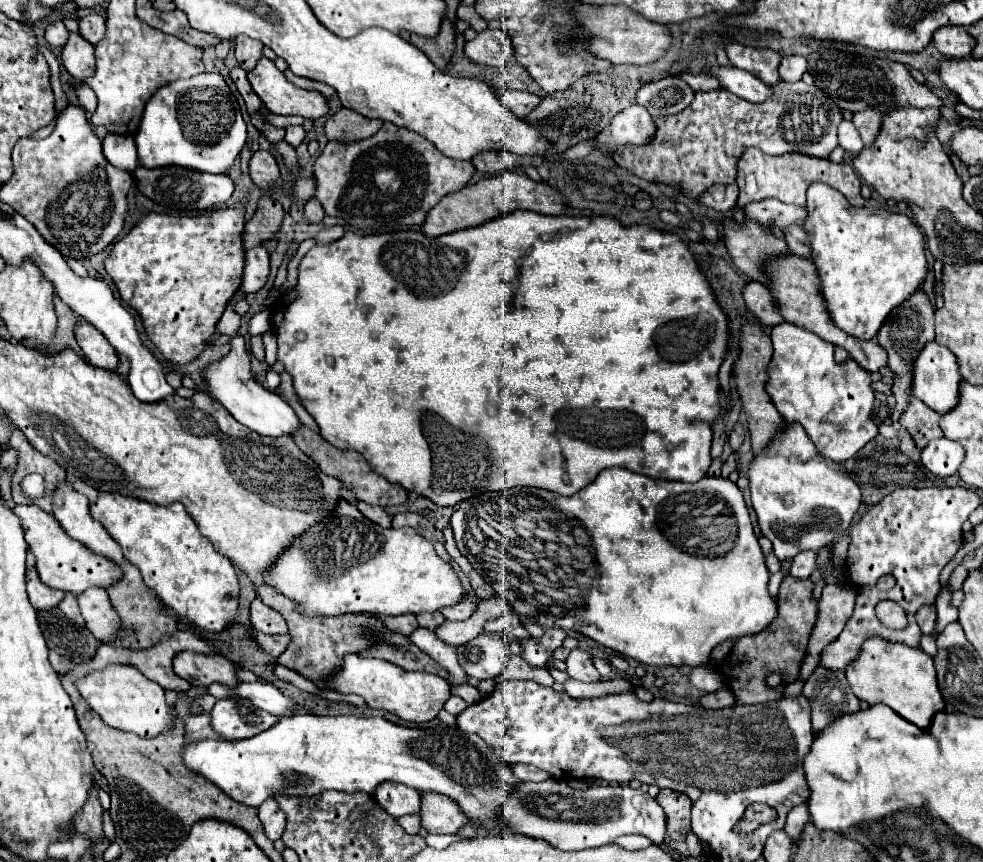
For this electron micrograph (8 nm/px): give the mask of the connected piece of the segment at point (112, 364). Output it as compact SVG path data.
M83 318L75 328L75 340L81 346L83 356L91 366L103 368L103 370L117 368L119 358L117 358L117 352L113 352L113 346L105 340L105 336L101 336L101 332L97 332L97 328L93 328L93 324L89 324Z

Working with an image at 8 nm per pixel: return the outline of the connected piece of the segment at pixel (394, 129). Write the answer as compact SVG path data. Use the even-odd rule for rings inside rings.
M383 122L381 130L357 144L341 146L337 142L329 142L321 156L315 160L315 180L317 180L317 192L315 198L321 202L325 214L339 216L347 224L355 228L371 228L371 230L395 230L395 226L421 226L425 222L427 212L447 194L461 190L471 176L475 174L475 168L467 160L453 160L447 158L443 152L439 152L427 138L419 136L413 130L395 126L391 122Z

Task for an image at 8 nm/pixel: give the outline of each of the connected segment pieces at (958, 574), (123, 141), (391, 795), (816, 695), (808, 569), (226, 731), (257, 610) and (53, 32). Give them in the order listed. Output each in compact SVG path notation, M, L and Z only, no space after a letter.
M957 566L957 568L955 568L955 572L951 574L949 584L947 584L947 588L949 588L951 592L955 592L955 590L961 588L961 584L963 584L963 580L965 580L965 572L967 572L965 566Z
M107 134L103 138L103 154L113 166L121 170L133 172L137 168L137 148L131 136Z
M381 784L381 788L377 788L375 798L379 806L395 818L405 814L419 814L421 810L421 794L405 784Z
M825 666L815 668L803 686L803 694L811 702L815 732L837 720L837 716L859 710L859 698L853 696L843 670L829 670Z
M801 552L793 560L789 576L793 576L793 578L807 578L807 576L811 576L813 568L815 568L815 552Z
M239 696L217 700L209 716L211 728L227 740L255 736L257 732L263 732L277 722L275 716L267 714L265 710L259 710L249 700Z
M259 598L251 602L251 624L263 634L287 634L285 618L277 610L265 606Z
M61 20L57 22L51 22L47 26L47 32L45 32L45 38L51 46L63 46L67 42L67 36L69 36L69 30L65 28L65 24Z

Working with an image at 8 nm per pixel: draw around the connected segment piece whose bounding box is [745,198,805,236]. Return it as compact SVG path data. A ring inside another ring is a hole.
M765 198L761 202L747 204L745 214L749 218L757 218L757 222L775 230L773 234L777 234L777 236L781 236L779 230L787 228L789 224L803 224L803 220L805 220L805 208L785 204L775 198Z

